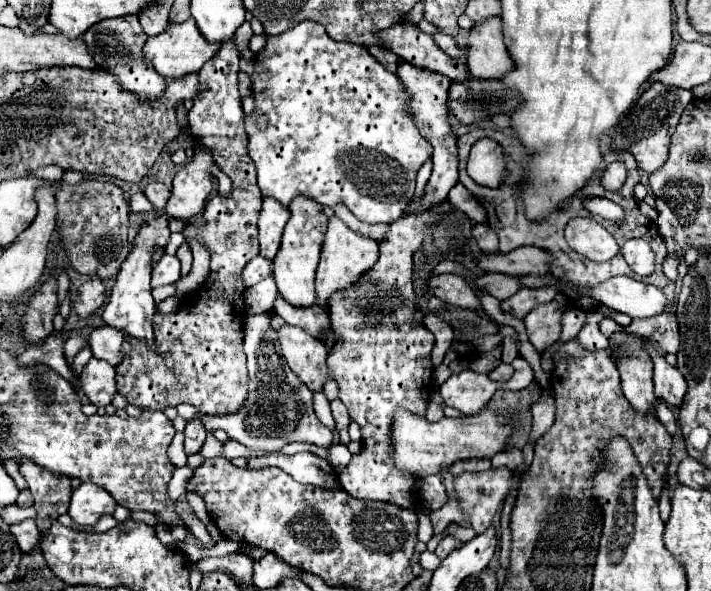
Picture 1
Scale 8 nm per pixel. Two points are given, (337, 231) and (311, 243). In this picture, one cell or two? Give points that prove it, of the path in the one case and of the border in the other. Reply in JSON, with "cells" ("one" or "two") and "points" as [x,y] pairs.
{"cells":"two","points":[[316,305],[315,276],[319,265],[322,247],[325,241],[329,218]]}

